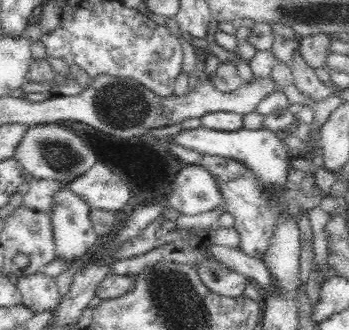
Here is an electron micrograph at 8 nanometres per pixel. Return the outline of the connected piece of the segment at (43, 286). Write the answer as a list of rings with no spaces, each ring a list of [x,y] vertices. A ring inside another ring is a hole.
[[[43,271],[16,276],[16,287],[22,295],[23,304],[35,313],[54,308],[60,303],[57,280]]]

